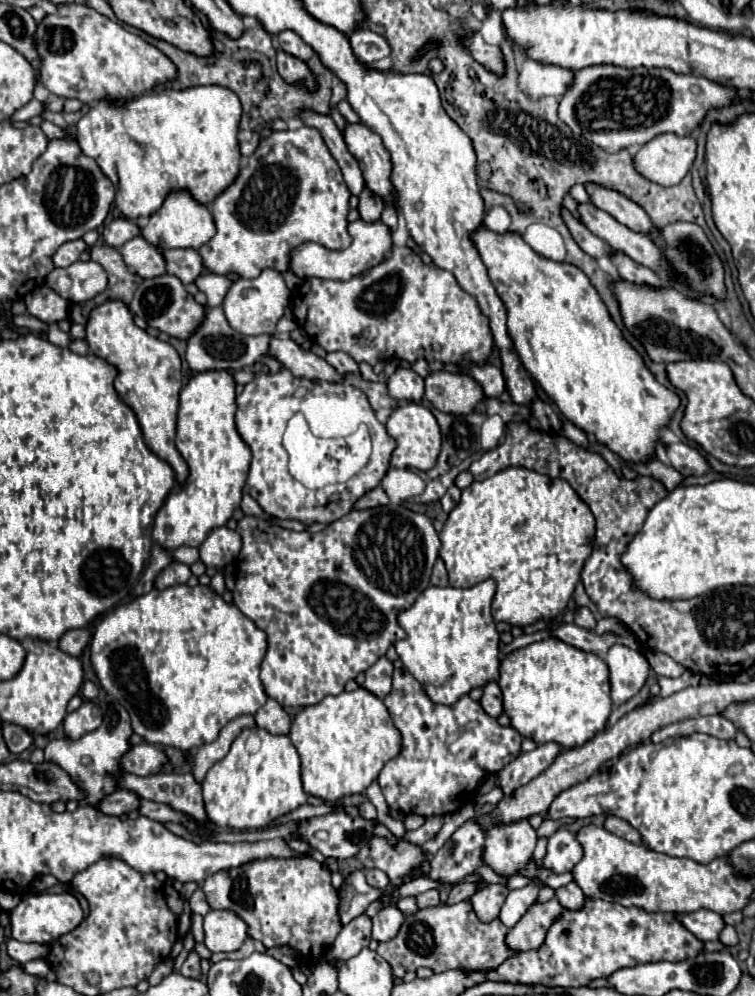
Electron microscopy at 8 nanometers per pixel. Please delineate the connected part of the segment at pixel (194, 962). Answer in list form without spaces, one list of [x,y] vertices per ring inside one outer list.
[[[188,954],[188,958],[186,958],[186,962],[182,964],[182,968],[180,968],[180,974],[182,976],[186,976],[186,978],[194,978],[194,980],[200,980],[202,978],[202,970],[200,970],[200,958],[198,958],[198,954]]]

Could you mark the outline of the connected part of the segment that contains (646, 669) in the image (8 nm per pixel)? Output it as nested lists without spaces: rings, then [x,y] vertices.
[[[622,644],[612,646],[608,650],[606,664],[610,668],[612,702],[616,706],[636,696],[650,676],[650,664],[644,654],[638,650],[630,650]]]

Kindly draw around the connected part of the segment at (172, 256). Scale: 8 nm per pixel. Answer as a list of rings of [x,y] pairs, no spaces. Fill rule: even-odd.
[[[178,248],[178,250],[164,250],[164,260],[166,260],[166,270],[168,274],[176,276],[186,282],[194,282],[200,272],[202,272],[202,258],[196,250],[192,248]]]

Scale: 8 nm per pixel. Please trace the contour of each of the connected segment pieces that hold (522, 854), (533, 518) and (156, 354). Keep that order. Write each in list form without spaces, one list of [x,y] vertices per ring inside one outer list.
[[[528,820],[510,822],[510,826],[492,826],[486,830],[484,862],[498,876],[510,878],[532,858],[536,842],[536,830]]]
[[[506,468],[462,490],[462,500],[450,512],[440,540],[440,558],[446,564],[450,586],[468,588],[484,578],[494,578],[498,588],[492,600],[494,620],[522,628],[540,618],[552,622],[566,610],[580,570],[592,552],[594,516],[566,480],[550,478],[528,468]]]
[[[114,298],[106,300],[90,312],[86,322],[86,342],[98,358],[118,368],[118,376],[114,380],[116,392],[134,410],[148,448],[172,466],[178,484],[182,484],[188,476],[188,466],[174,446],[178,396],[182,390],[178,352],[168,342],[162,342],[156,336],[150,336],[146,330],[138,328],[130,308],[122,306],[122,302],[114,302]]]

